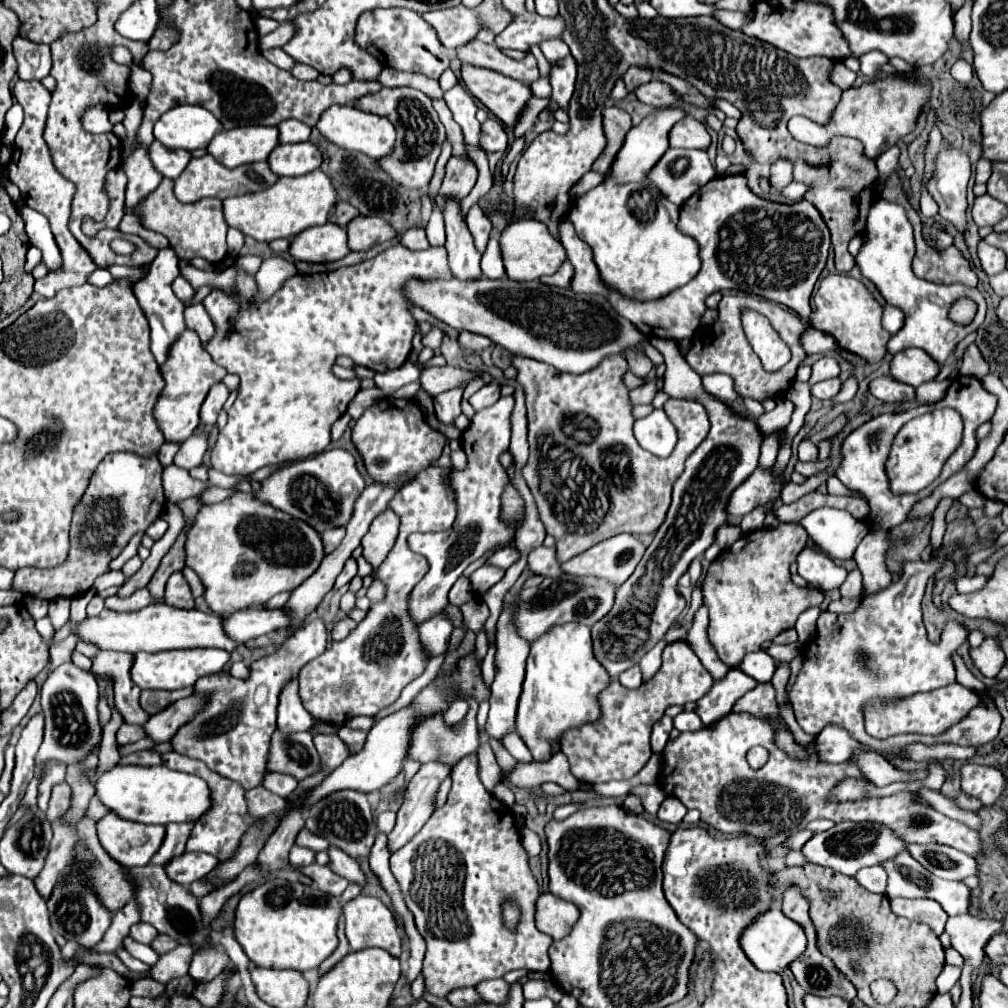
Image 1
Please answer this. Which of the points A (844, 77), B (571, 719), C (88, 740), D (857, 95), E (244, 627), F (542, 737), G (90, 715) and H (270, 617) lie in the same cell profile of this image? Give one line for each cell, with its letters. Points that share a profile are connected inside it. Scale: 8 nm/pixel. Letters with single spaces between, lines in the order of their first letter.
A
B F
C G
D
E H

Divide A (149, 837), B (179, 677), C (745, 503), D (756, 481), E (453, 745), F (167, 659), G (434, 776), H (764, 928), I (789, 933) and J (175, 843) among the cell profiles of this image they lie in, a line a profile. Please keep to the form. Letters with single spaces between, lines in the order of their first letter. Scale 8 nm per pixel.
A
B F
C D
E
G
H I
J

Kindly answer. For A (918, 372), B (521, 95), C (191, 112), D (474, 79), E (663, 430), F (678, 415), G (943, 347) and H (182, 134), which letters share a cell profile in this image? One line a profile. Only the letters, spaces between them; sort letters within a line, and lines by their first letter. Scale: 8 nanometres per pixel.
A
B D
C H
E
F
G

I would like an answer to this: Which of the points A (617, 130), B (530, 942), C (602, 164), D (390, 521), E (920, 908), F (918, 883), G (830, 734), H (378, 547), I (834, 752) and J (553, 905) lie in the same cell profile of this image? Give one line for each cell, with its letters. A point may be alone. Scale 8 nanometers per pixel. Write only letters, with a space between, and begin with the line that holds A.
A C
B
D H
E
F
G I
J

